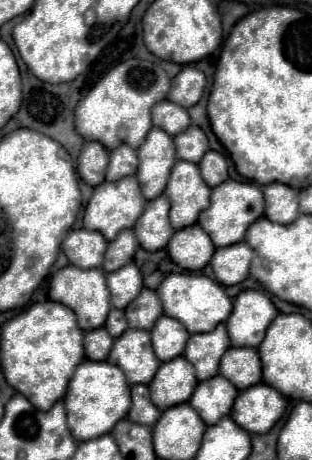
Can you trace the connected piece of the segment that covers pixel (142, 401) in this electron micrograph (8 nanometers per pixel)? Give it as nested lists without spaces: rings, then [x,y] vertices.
[[[133,385],[131,397],[133,397],[133,405],[129,411],[129,421],[137,421],[139,425],[153,427],[157,423],[161,411],[149,401],[147,385]]]

